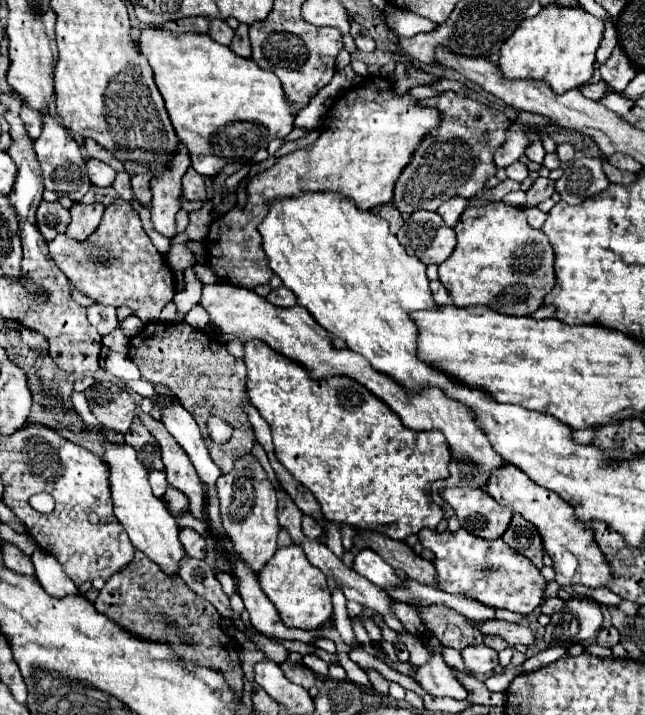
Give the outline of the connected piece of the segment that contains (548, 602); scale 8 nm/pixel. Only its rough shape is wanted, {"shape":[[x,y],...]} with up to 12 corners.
{"shape":[[549,597],[541,605],[547,615],[561,611],[565,601],[559,597]]}

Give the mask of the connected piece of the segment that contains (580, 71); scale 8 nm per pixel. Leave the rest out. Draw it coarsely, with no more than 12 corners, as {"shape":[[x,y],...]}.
{"shape":[[543,7],[501,45],[505,79],[555,93],[593,75],[603,21]]}

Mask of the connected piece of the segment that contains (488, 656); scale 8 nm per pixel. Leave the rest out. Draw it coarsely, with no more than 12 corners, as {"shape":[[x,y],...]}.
{"shape":[[487,645],[461,651],[473,675],[499,669],[499,655]]}

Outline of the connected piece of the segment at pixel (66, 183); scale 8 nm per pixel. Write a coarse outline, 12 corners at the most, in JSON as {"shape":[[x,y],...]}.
{"shape":[[49,113],[35,141],[45,189],[81,201],[91,181],[69,131]]}

